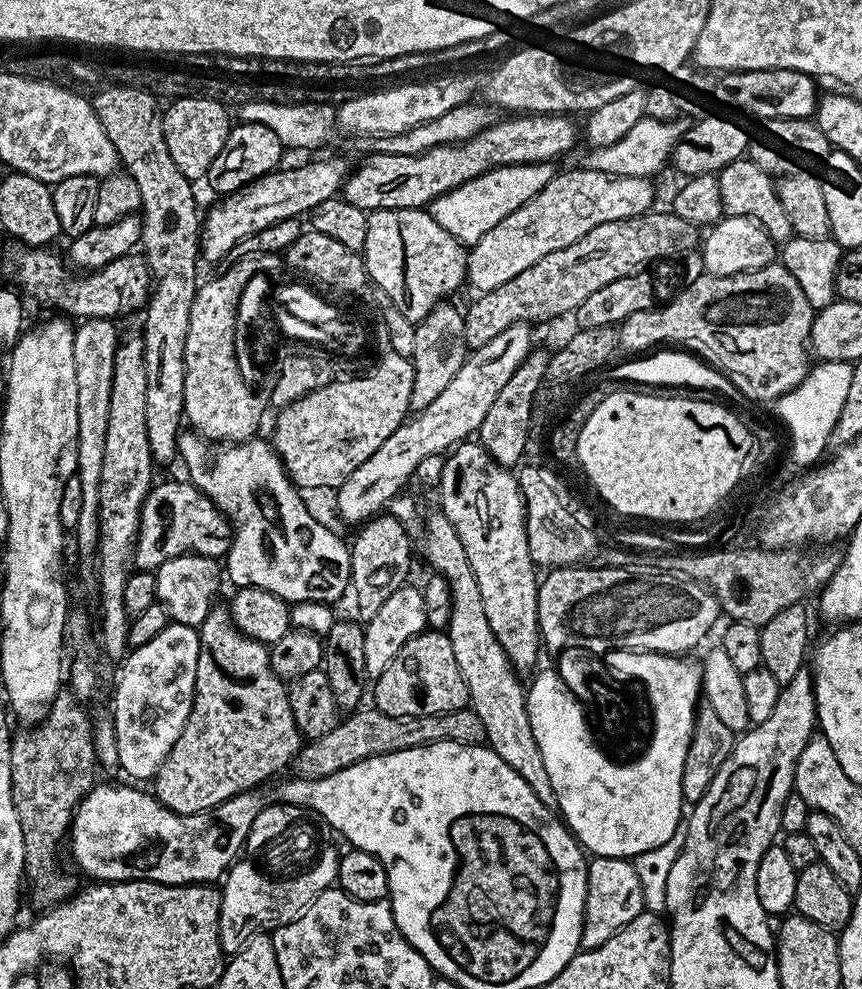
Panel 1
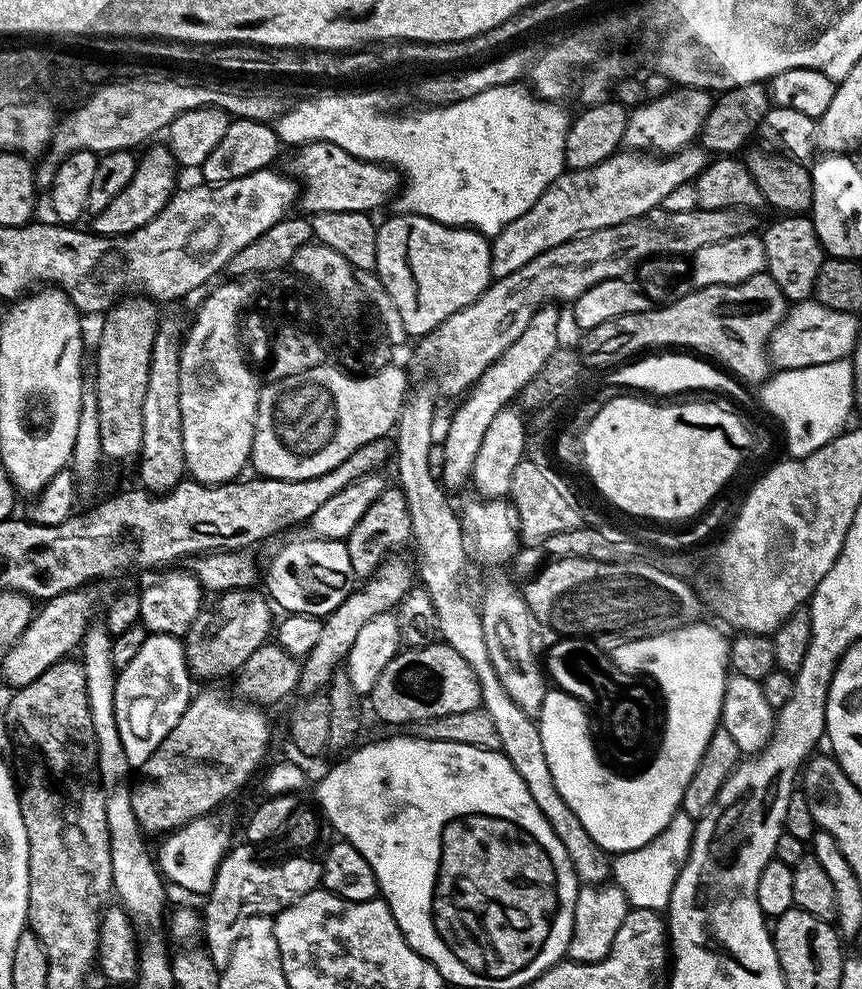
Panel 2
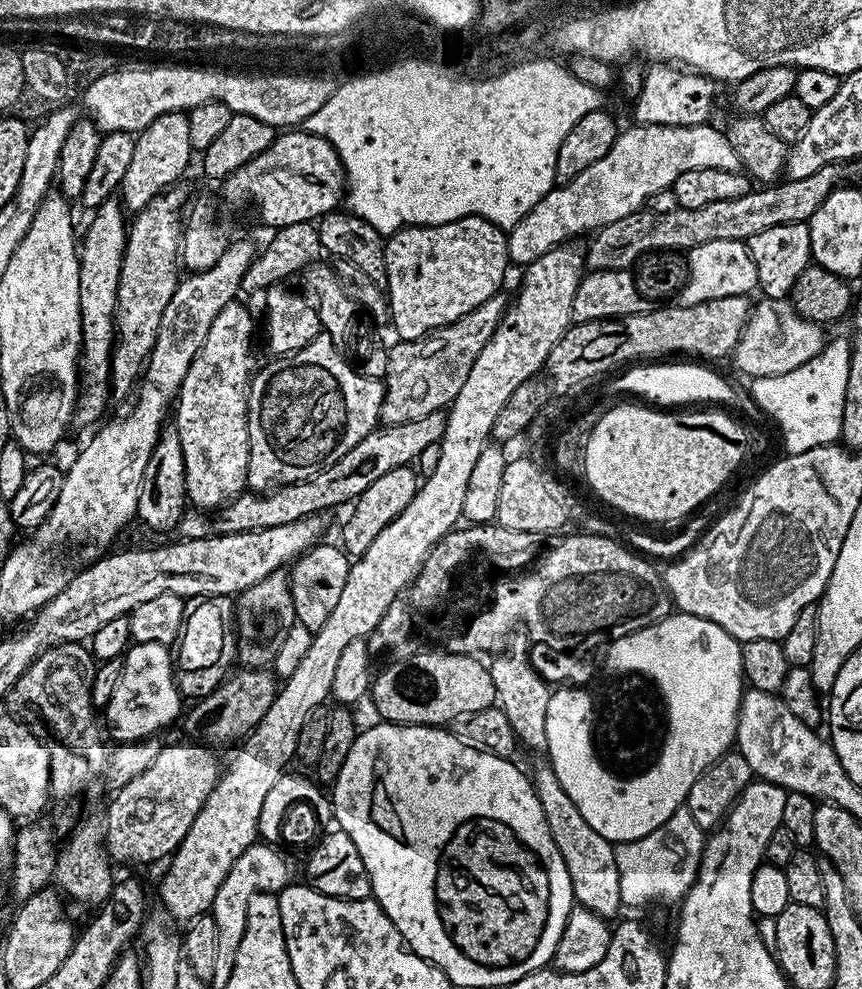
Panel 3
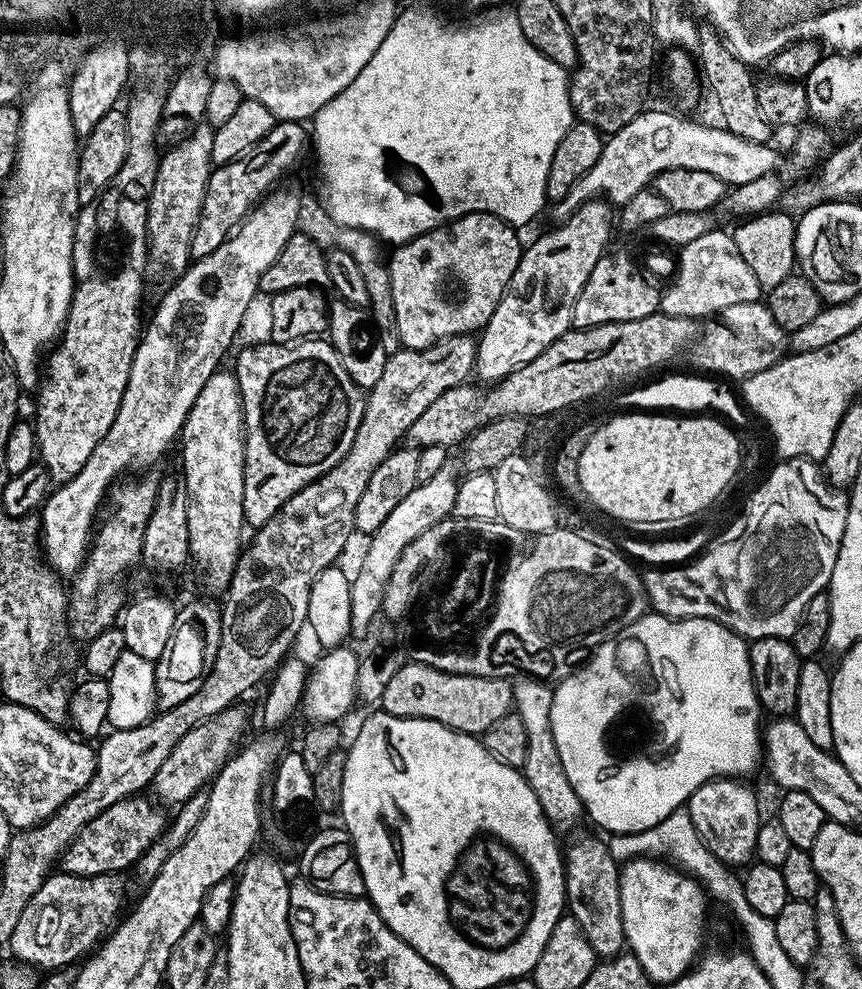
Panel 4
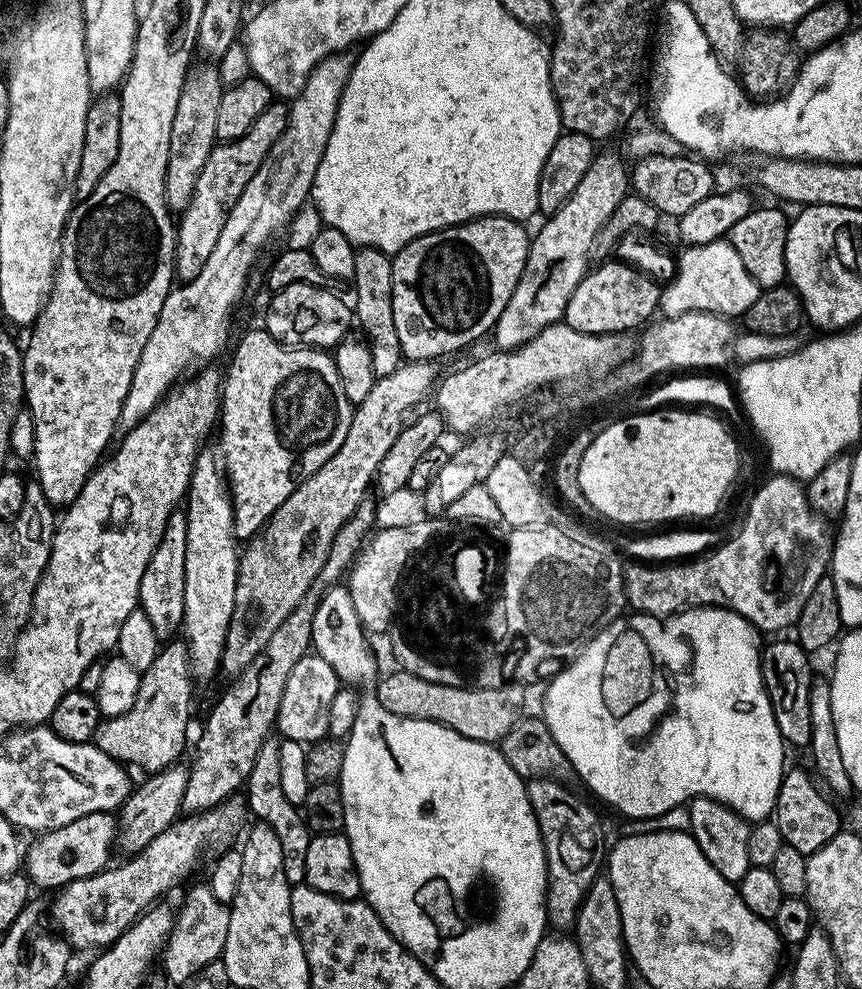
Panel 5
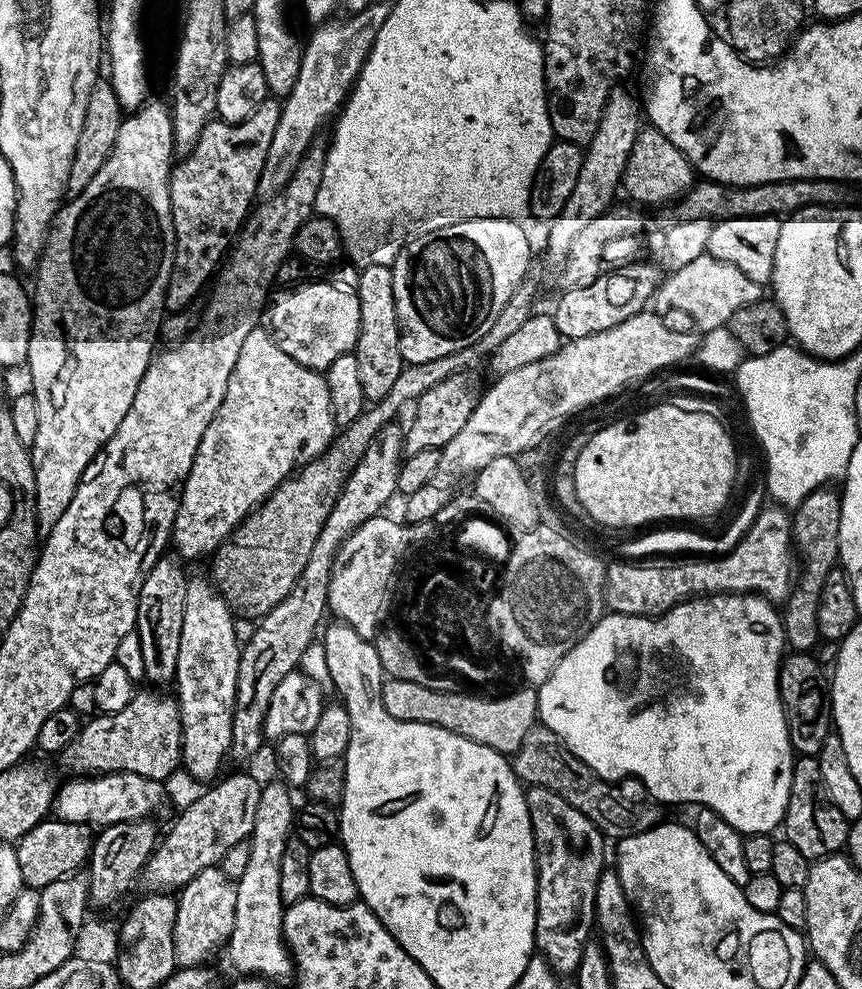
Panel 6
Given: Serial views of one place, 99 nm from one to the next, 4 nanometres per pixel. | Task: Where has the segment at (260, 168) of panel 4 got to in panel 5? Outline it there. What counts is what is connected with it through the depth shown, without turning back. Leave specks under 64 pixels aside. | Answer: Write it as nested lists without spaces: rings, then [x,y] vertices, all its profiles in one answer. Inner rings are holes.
[[[273,102],[254,122],[254,126],[242,138],[217,143],[210,158],[206,158],[206,166],[202,166],[202,174],[198,174],[198,182],[194,182],[194,194],[184,211],[179,213],[176,224],[176,259],[174,276],[177,281],[193,280],[202,274],[210,253],[218,242],[218,234],[222,234],[222,226],[230,214],[230,210],[238,202],[238,194],[246,190],[246,182],[254,178],[258,166],[266,158],[272,144],[286,130],[289,105],[284,102]]]

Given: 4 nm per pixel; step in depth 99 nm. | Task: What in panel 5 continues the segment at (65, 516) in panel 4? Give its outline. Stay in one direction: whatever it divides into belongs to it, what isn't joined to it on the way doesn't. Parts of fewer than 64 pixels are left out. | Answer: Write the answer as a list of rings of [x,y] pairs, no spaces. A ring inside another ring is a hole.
[[[348,54],[327,56],[317,68],[312,71],[306,86],[291,101],[288,109],[286,130],[273,142],[272,148],[266,154],[262,166],[246,182],[246,190],[238,194],[238,202],[230,210],[226,222],[222,226],[222,234],[218,234],[218,242],[206,261],[206,267],[198,278],[185,280],[179,286],[173,287],[169,292],[166,302],[162,302],[162,314],[158,314],[158,322],[154,322],[154,330],[142,346],[142,358],[138,358],[138,366],[134,370],[134,378],[130,378],[130,390],[122,402],[120,411],[121,429],[127,430],[145,416],[151,414],[154,406],[181,378],[189,375],[191,370],[207,365],[220,352],[220,347],[228,340],[228,327],[232,324],[232,307],[240,300],[244,287],[248,284],[248,275],[260,256],[260,251],[287,226],[292,220],[292,215],[305,203],[309,203],[312,194],[314,174],[318,174],[318,166],[322,162],[322,154],[326,154],[326,142],[330,142],[330,134],[334,130],[334,122],[338,114],[340,99],[344,93],[346,82],[352,73],[353,57]]]

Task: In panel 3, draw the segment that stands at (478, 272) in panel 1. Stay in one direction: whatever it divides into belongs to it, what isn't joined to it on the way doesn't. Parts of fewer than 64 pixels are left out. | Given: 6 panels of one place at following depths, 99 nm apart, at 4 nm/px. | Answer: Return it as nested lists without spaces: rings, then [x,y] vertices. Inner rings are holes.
[[[633,123],[633,128],[628,128],[619,133],[614,142],[614,146],[610,146],[610,150],[602,158],[598,158],[598,162],[594,162],[594,166],[589,166],[588,169],[582,170],[582,174],[578,174],[578,178],[574,178],[565,184],[556,184],[549,190],[539,202],[532,207],[513,228],[507,229],[506,235],[508,238],[508,259],[513,265],[527,266],[533,264],[538,258],[542,258],[542,254],[549,252],[551,248],[557,248],[559,244],[567,244],[577,239],[576,235],[579,232],[591,234],[598,228],[605,228],[610,222],[618,222],[618,218],[626,218],[626,214],[634,214],[641,211],[645,207],[646,202],[651,195],[658,194],[659,191],[671,189],[673,182],[678,178],[678,174],[686,174],[686,170],[730,170],[731,172],[741,171],[740,159],[738,154],[734,154],[734,146],[730,146],[727,135],[723,131],[720,132],[716,128],[711,128],[711,123],[704,123],[692,126],[672,126],[672,125],[652,125]]]

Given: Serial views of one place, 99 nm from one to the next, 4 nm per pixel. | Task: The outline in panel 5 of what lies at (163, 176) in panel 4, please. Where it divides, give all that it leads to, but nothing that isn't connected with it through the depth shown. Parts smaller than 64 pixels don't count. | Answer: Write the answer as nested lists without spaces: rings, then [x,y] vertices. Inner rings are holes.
[[[204,62],[201,68],[193,67],[182,86],[182,94],[178,98],[178,106],[174,110],[174,126],[170,129],[170,158],[166,162],[166,202],[168,211],[179,214],[190,202],[194,194],[194,182],[198,182],[198,174],[202,174],[202,166],[206,166],[206,158],[210,158],[218,141],[218,106],[222,102],[225,85],[220,81],[220,69],[215,63]]]

